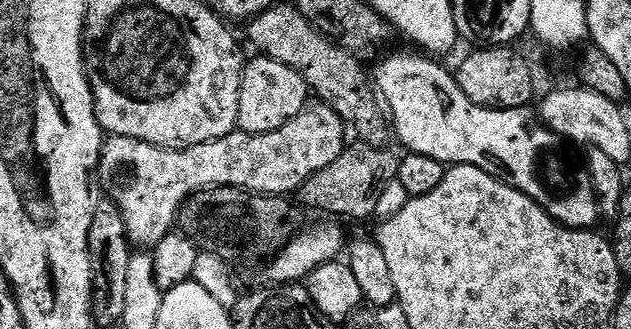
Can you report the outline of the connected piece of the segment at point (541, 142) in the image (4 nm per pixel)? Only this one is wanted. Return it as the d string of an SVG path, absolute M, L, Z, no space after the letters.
M390 55L372 71L373 86L392 120L393 134L394 131L398 134L398 139L406 146L407 152L432 157L447 165L467 163L476 169L484 169L484 173L532 197L536 205L544 208L556 222L563 223L565 227L594 229L599 226L598 198L592 189L590 174L586 172L579 156L577 159L576 156L570 155L571 148L567 140L536 119L534 123L529 110L517 107L499 111L476 105L460 89L457 78L451 72L449 75L438 64L441 62L418 55Z

